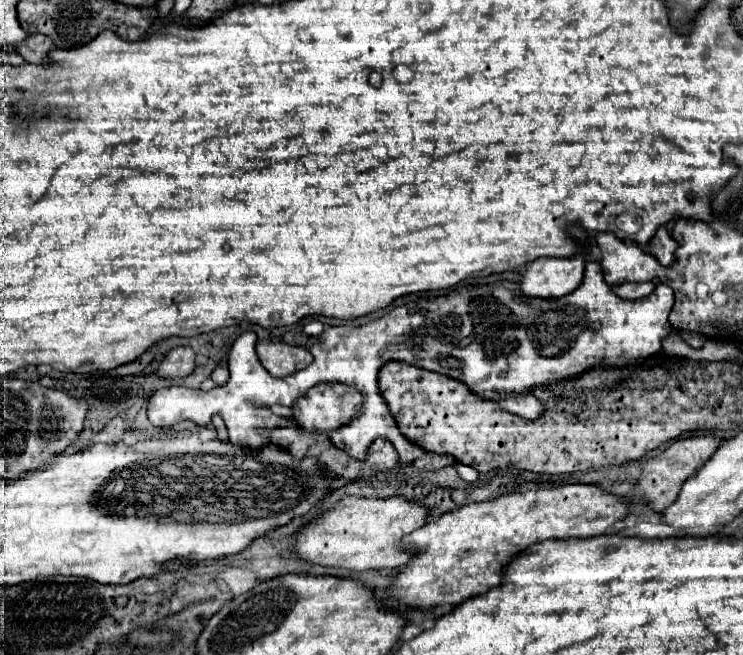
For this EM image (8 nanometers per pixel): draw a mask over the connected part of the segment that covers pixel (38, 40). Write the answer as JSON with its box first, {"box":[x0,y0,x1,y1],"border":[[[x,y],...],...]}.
{"box":[15,34,55,64],"border":[[[31,34],[25,42],[19,42],[15,50],[31,64],[51,64],[49,52],[55,50],[55,44],[49,36],[43,34]]]}

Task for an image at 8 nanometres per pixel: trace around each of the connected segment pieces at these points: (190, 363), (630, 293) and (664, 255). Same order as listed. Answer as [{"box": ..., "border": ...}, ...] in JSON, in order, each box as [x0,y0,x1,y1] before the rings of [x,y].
[{"box":[157,346,195,380],"border":[[[185,346],[185,348],[175,348],[171,350],[165,360],[159,364],[157,376],[165,380],[181,380],[193,374],[195,370],[195,352]]]},{"box":[613,282,655,300],"border":[[[643,282],[643,284],[621,284],[621,286],[613,286],[613,292],[623,298],[623,300],[639,300],[649,296],[655,290],[653,282]]]},{"box":[649,228,677,266],"border":[[[659,228],[655,232],[655,236],[651,238],[649,242],[649,252],[663,264],[663,266],[669,266],[675,262],[675,246],[677,242],[669,236],[669,232],[665,228]]]}]

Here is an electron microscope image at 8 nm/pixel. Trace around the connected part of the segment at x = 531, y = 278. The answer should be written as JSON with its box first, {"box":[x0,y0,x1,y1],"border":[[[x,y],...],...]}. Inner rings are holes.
{"box":[521,256,585,298],"border":[[[585,256],[539,258],[521,276],[521,292],[531,298],[561,298],[581,284],[583,262]]]}

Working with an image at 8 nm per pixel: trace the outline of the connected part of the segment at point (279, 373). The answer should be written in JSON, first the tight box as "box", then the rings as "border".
{"box":[257,340,313,378],"border":[[[271,340],[257,342],[257,356],[263,368],[273,378],[287,378],[293,372],[303,370],[313,362],[309,350],[299,346],[289,346],[285,342],[271,342]]]}

